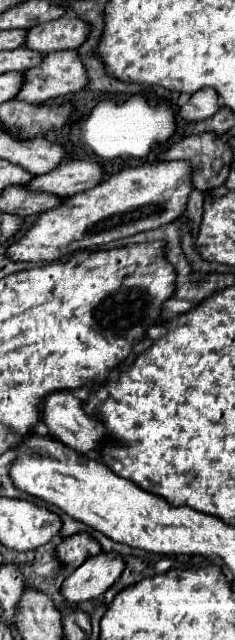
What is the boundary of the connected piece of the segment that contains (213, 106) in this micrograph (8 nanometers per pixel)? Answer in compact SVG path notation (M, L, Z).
M203 88L203 90L197 90L189 98L189 102L181 108L181 116L189 122L197 122L197 120L205 120L213 116L217 110L219 110L219 104L217 104L215 90Z

